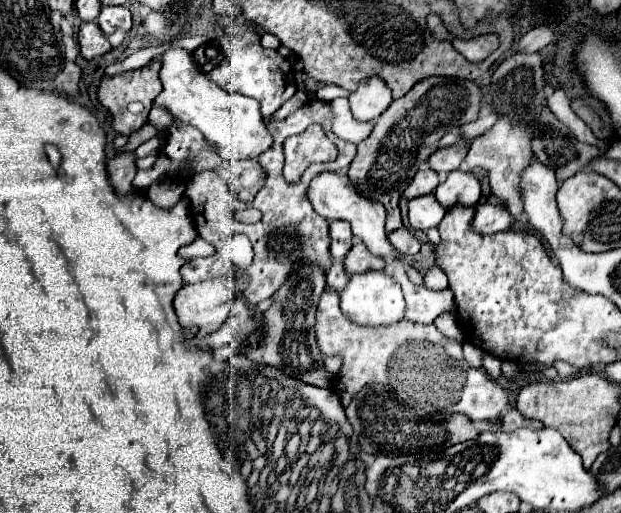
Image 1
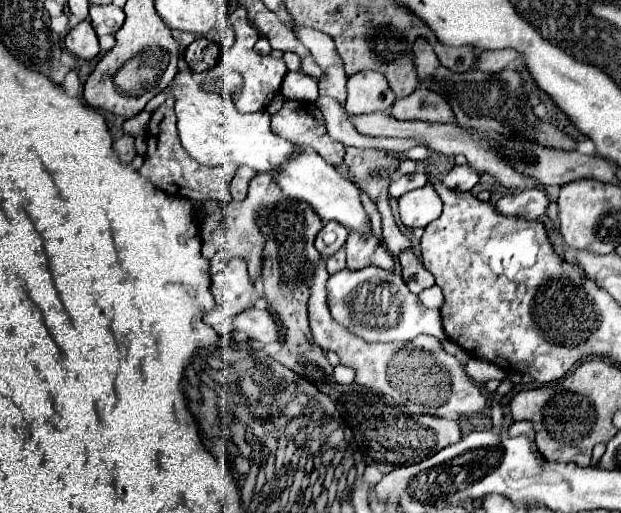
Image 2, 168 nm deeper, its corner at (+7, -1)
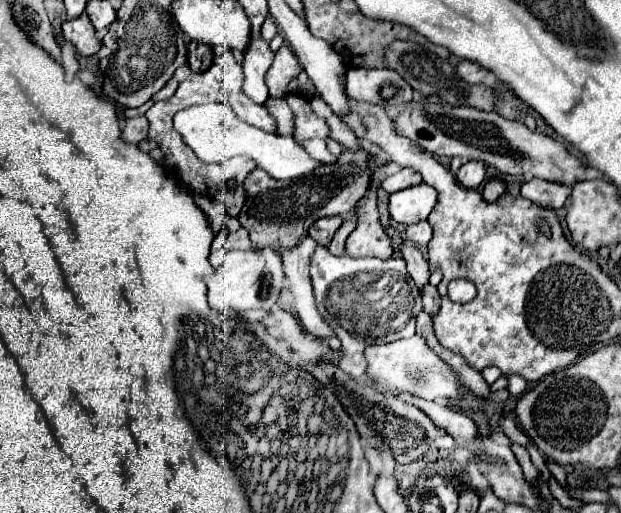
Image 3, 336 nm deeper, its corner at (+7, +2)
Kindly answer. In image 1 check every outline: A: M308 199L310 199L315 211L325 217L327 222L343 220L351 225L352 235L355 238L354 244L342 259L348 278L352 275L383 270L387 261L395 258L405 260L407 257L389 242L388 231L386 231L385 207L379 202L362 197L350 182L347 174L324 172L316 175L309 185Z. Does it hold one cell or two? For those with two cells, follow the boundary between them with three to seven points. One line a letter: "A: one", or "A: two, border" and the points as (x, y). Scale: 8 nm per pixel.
A: two, border (355, 239), (358, 239), (373, 254), (382, 257), (386, 261)

